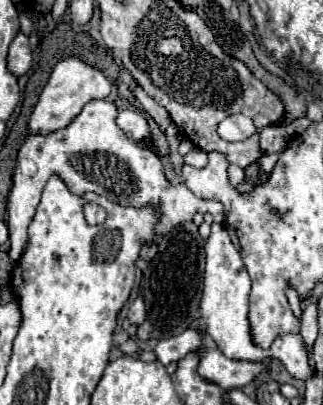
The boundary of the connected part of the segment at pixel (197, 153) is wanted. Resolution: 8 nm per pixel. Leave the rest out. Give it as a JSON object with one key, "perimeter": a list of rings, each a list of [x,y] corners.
{"perimeter":[[[194,149],[184,157],[184,163],[190,167],[206,167],[206,159],[208,155],[202,149]]]}

